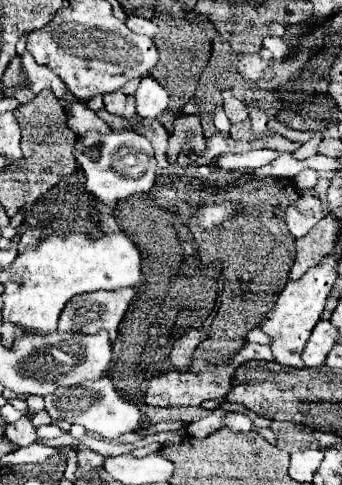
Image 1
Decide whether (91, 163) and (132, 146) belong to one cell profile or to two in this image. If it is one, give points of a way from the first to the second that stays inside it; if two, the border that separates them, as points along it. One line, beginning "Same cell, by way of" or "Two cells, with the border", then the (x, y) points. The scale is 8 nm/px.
Same cell, by way of (97, 167), (117, 139)

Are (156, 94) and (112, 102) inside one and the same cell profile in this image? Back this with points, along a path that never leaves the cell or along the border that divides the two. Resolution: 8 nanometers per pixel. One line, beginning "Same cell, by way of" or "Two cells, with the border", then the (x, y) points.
Two cells, with the border (138, 115), (136, 111), (135, 94), (138, 85), (140, 84), (140, 79)

